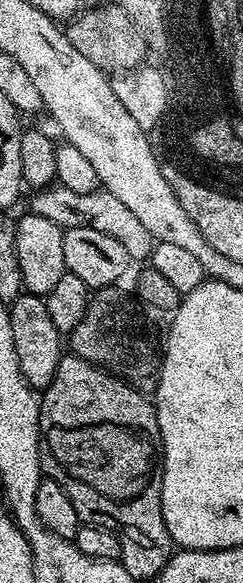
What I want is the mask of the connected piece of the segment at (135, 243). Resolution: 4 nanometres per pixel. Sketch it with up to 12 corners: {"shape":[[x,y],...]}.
{"shape":[[55,183],[29,212],[63,231],[92,227],[117,239],[131,262],[149,262],[154,236],[101,187],[80,195]]}

